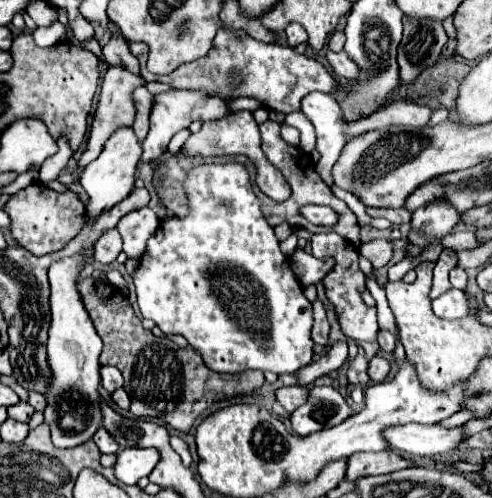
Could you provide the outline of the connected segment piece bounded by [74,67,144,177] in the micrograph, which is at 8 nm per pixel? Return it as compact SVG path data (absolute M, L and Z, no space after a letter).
M110 67L102 79L102 89L100 89L100 99L98 99L98 107L96 107L96 113L92 117L92 125L90 125L90 135L88 135L88 143L86 143L86 149L82 153L78 161L77 169L74 172L74 176L80 176L83 169L102 153L104 149L104 143L110 139L110 135L120 129L120 127L130 127L134 123L134 103L132 103L132 91L136 87L144 85L144 79L138 77L138 75L132 75L130 71L122 69L122 67Z

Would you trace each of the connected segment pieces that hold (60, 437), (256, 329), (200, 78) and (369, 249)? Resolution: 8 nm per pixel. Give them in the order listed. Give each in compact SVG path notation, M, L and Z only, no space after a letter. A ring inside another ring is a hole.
M94 247L84 249L80 255L66 257L60 261L54 261L48 269L50 277L50 311L52 311L52 323L48 331L48 363L52 369L52 383L46 393L48 407L44 411L44 421L52 427L52 443L56 447L76 447L80 443L86 443L92 439L96 429L100 427L100 365L98 357L102 351L102 339L98 337L88 311L84 309L82 295L78 291L78 275L86 265L86 259L94 255ZM62 405L70 407L82 407L84 419L78 419L80 425L74 425L72 429L60 427L60 409Z
M236 161L198 165L198 167L190 169L190 173L184 181L184 191L188 197L186 217L166 217L158 225L156 233L148 239L148 247L138 261L138 269L134 273L134 285L136 285L136 295L138 295L138 305L140 305L142 317L154 321L166 335L170 335L170 333L184 335L188 339L188 343L200 351L204 363L212 371L218 371L218 373L242 373L248 369L260 369L260 371L272 371L272 373L284 375L284 373L294 373L300 367L308 365L314 355L314 341L310 337L310 327L314 325L312 303L306 299L300 281L296 279L296 275L292 271L290 259L280 251L280 243L278 243L278 237L274 235L274 229L266 223L266 219L262 215L262 201L252 191L248 169Z
M220 27L218 35L214 39L214 47L210 49L210 53L206 57L200 57L200 59L196 59L192 63L186 63L186 65L180 65L170 75L154 75L146 69L149 51L146 43L128 41L128 49L134 57L138 57L142 77L146 81L160 81L160 83L166 83L174 89L206 89L210 93L218 91L218 93L226 95L228 89L230 89L230 85L226 85L226 83L230 83L230 75L236 71L242 77L242 85L232 91L236 97L260 99L260 101L266 103L268 109L282 111L282 113L298 111L300 101L312 91L332 93L336 89L334 77L316 59L310 59L306 55L298 55L292 47L268 45L268 43L256 41L242 31L238 31L238 35L236 35L236 31L228 31L224 27Z
M374 239L370 243L362 243L360 253L370 259L374 269L380 269L390 263L392 259L392 241L390 239Z

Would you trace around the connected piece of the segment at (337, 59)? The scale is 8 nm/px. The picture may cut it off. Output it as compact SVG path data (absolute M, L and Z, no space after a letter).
M328 51L328 53L326 53L326 59L328 59L334 75L344 77L344 79L348 79L348 81L352 81L352 79L358 75L358 67L350 61L350 57L346 55L346 51L340 51L340 53Z

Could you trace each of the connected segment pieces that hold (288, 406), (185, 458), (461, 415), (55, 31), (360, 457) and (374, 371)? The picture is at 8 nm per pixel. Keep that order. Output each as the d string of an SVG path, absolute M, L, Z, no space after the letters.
M300 385L282 387L276 391L276 399L288 413L292 413L298 405L302 405L306 401L306 387L300 387Z
M174 435L174 437L170 439L170 445L172 445L172 447L174 447L174 451L176 451L176 453L182 457L182 463L188 467L188 465L192 463L192 457L190 457L190 449L188 449L186 441Z
M464 410L452 415L452 417L449 417L448 419L442 420L438 424L442 425L443 427L452 428L456 426L461 426L474 417L475 415L472 412Z
M56 23L52 27L38 27L36 31L32 31L32 37L34 37L34 43L38 47L54 47L60 43L64 31L66 31L64 25Z
M380 451L380 453L354 453L348 457L348 471L346 479L356 481L366 475L382 475L392 473L398 469L414 467L412 461L392 453L392 451Z
M376 355L376 357L370 361L370 365L368 365L368 377L370 377L374 383L380 383L380 381L384 381L384 379L388 377L388 373L390 373L390 361L388 361L386 357Z

